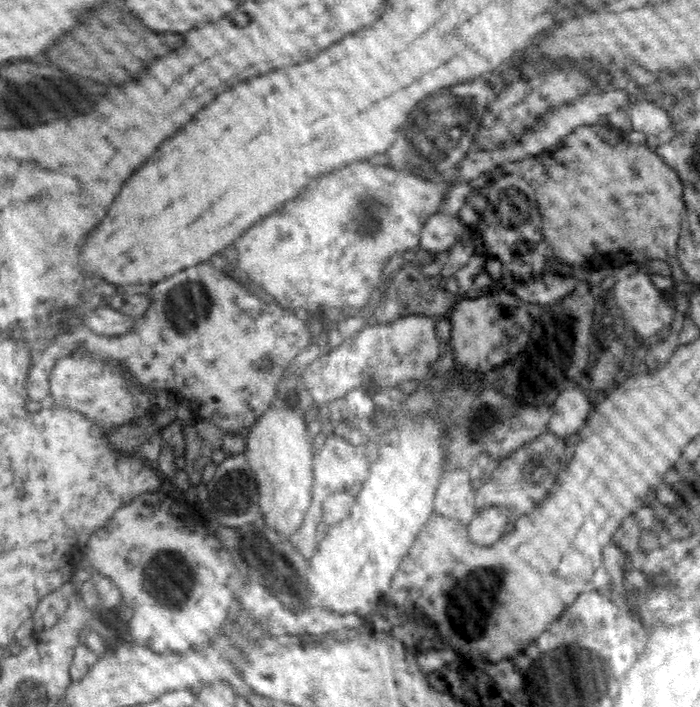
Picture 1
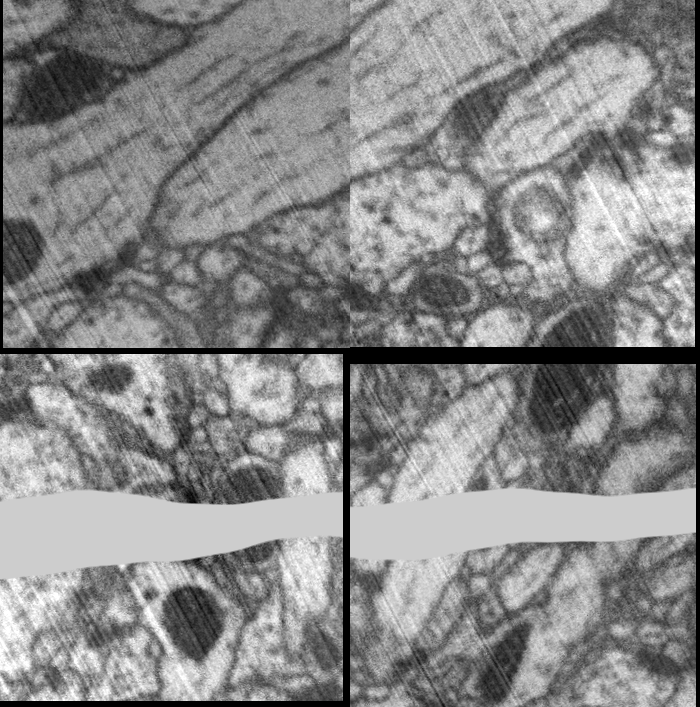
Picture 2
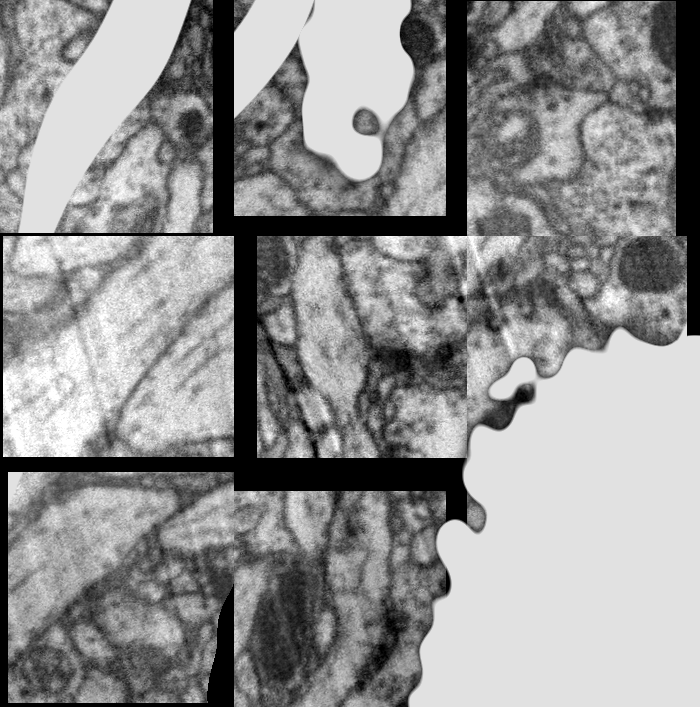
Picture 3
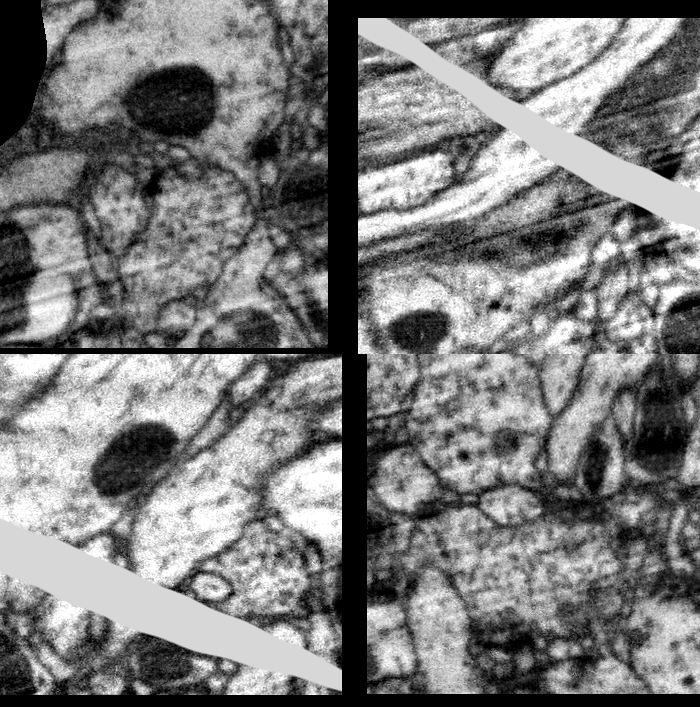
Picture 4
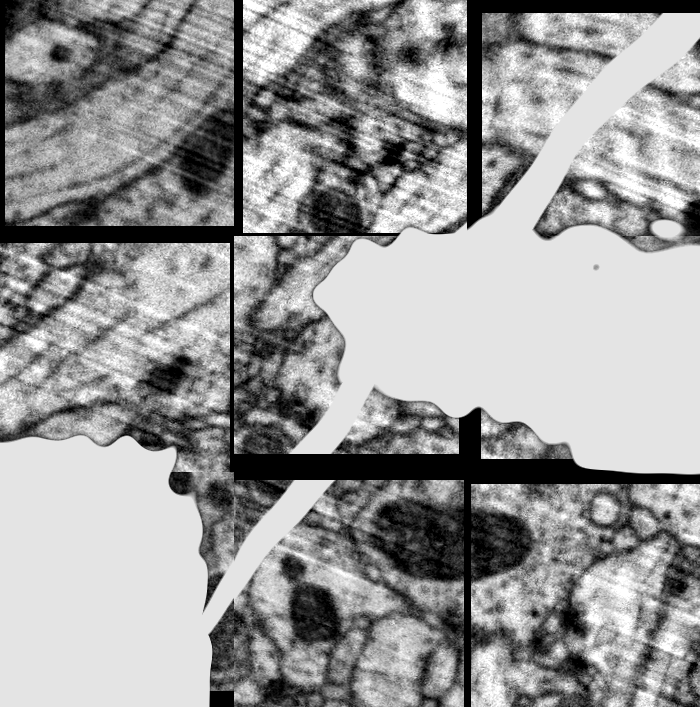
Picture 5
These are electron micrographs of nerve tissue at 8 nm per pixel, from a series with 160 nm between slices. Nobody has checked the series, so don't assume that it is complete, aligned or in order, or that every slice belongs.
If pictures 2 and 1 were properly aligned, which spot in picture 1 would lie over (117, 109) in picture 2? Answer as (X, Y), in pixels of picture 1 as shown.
(79, 122)

